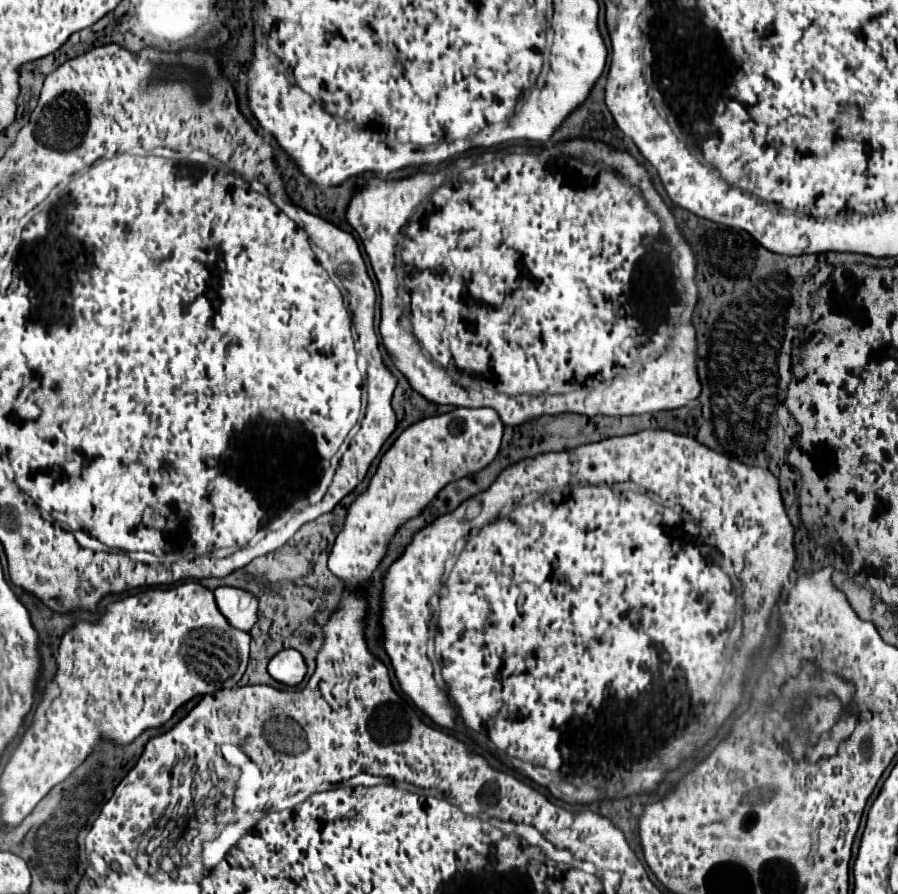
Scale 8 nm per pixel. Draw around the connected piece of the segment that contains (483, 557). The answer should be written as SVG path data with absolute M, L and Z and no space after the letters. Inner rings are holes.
M645 429L645 431L639 431L639 433L633 433L633 435L625 435L625 437L613 437L613 439L605 439L605 441L599 441L599 442L596 442L596 443L589 443L589 445L583 445L583 447L577 447L577 449L571 449L571 451L561 451L561 453L547 453L547 455L539 455L539 457L535 457L535 461L521 461L521 463L517 463L517 465L511 465L511 467L507 467L507 469L505 469L505 471L503 471L503 473L501 473L501 475L499 475L499 477L497 477L497 481L495 481L495 483L493 483L493 485L491 485L491 487L489 487L489 489L487 489L487 491L483 491L483 493L479 493L479 495L475 495L475 497L473 497L473 501L477 501L477 503L481 503L481 513L479 513L479 515L477 515L477 517L475 517L475 519L471 519L471 521L469 521L469 519L467 519L467 515L465 515L465 513L467 513L467 505L469 505L469 501L465 501L465 503L461 503L461 505L459 505L459 507L457 507L457 509L455 509L455 511L451 511L451 513L445 513L445 515L441 515L441 517L439 517L439 519L435 519L435 521L433 521L433 523L431 523L431 525L427 525L427 527L425 527L425 529L421 529L421 531L419 531L419 533L415 533L415 537L413 537L413 541L411 541L411 543L409 543L409 545L407 545L407 549L405 549L405 553L403 553L403 555L401 555L401 557L399 557L399 559L397 559L397 561L395 561L395 563L393 563L393 565L391 565L391 567L389 567L389 571L387 571L387 575L385 575L385 589L383 589L383 635L385 635L385 651L387 651L387 653L389 653L389 657L391 657L391 663L393 663L393 669L395 669L395 675L397 675L397 681L399 681L399 685L401 685L401 689L403 689L403 691L405 691L405 693L407 693L407 695L409 695L409 697L411 697L411 699L413 699L413 703L415 703L415 705L417 705L417 707L419 707L419 709L421 709L421 711L423 711L423 713L425 713L425 715L429 715L429 717L431 717L431 719L433 719L433 721L435 721L435 723L437 723L437 725L439 725L439 727L447 727L447 729L453 729L453 725L457 725L457 713L455 713L455 707L457 707L457 711L459 711L459 717L463 717L463 721L465 721L465 725L467 725L467 727L469 727L469 729L473 729L473 731L483 731L483 733L485 733L485 735L487 735L487 737L489 737L489 739L491 739L491 741L493 741L493 743L495 743L495 745L497 745L497 749L503 749L503 751L507 751L507 753L509 753L509 755L513 755L513 757L519 757L519 759L523 759L523 761L527 761L527 763L533 763L533 765L541 765L541 767L545 767L545 769L549 769L549 771L551 771L551 773L553 773L553 779L551 779L551 781L547 781L547 787L549 787L549 791L551 791L551 793L553 793L553 795L555 795L555 797L559 797L559 799L563 799L563 801L569 801L569 803L591 803L591 801L597 801L597 799L605 799L605 797L609 797L609 799L613 799L613 797L627 797L627 795L635 795L635 793L641 793L641 791L653 791L653 789L655 789L655 787L657 787L657 785L659 785L659 781L661 781L661 779L663 779L663 773L667 773L667 771L669 771L669 769L673 769L673 767L677 767L677 765L679 765L679 761L681 761L681 759L683 759L683 757L685 757L685 755L691 755L691 753L693 753L693 751L699 751L699 750L702 750L702 749L703 749L703 747L704 747L704 744L705 744L705 743L707 743L707 742L708 742L708 741L709 741L709 740L711 740L711 739L713 739L713 738L714 738L714 737L715 737L715 735L716 735L716 730L717 730L717 729L719 729L719 728L718 728L718 725L716 725L716 724L715 724L715 723L716 723L716 722L726 722L726 720L727 720L727 719L728 719L728 718L730 718L730 717L731 717L731 716L733 716L733 715L734 715L734 714L735 714L735 713L737 713L737 712L738 712L738 711L739 711L739 713L740 713L740 709L742 709L742 708L743 708L743 707L744 707L744 706L745 706L745 708L743 708L743 710L744 710L744 709L745 709L745 710L747 710L747 709L748 709L748 708L749 708L749 703L750 703L750 702L751 702L751 697L752 697L752 695L753 695L753 692L752 692L752 689L753 689L753 688L755 688L755 687L757 687L757 685L758 685L758 684L757 684L757 682L758 682L758 679L759 679L759 677L760 677L760 676L757 676L757 677L756 677L756 678L755 678L755 677L754 677L754 647L757 647L757 645L759 645L759 643L763 643L763 633L765 633L765 629L767 629L767 619L769 619L769 615L771 615L771 609L773 609L773 607L775 607L775 601L777 601L777 597L779 597L779 593L781 593L781 589L783 589L783 585L785 585L785 579L787 579L787 575L789 575L789 571L791 571L791 565L793 565L793 561L795 561L795 549L793 549L793 527L791 527L791 521L789 521L789 517L787 517L787 513L785 513L785 507L783 507L783 499L781 499L781 493L779 493L779 485L777 485L777 479L775 479L775 477L773 477L773 475L771 475L771 473L769 473L769 471L767 471L767 469L761 469L761 467L751 467L751 465L743 465L743 463L739 463L739 461L733 461L733 459L729 459L729 457L725 457L725 455L721 455L721 453L717 453L717 451L713 451L713 449L705 449L705 445L701 445L701 443L697 443L697 441L693 441L693 439L691 439L691 437L685 437L685 435L675 435L675 433L671 433L671 431L653 431L653 429ZM529 495L533 495L533 497L539 497L539 499L535 499L535 501L533 501L533 503L527 503L527 505L525 505L525 503L521 503L521 499L523 499L523 497L529 497ZM503 507L513 507L513 509L511 509L511 511L509 511L509 513L505 513L505 517L504 517L504 516L503 516L503 514L501 514L501 509L503 509ZM457 541L466 541L466 542L467 542L467 545L465 545L465 549L463 549L463 551L461 551L461 553L459 553L459 557L457 557L457 565L455 565L455 567L453 567L453 571L451 571L451 573L449 573L449 577L447 577L447 581L445 581L445 573L446 573L446 569L445 569L445 561L447 561L447 557L451 557L451 555L455 555L455 547L457 547ZM439 591L441 591L441 613L439 613L439 621L437 621L437 631L435 631L435 635L433 635L433 643L435 643L435 653L437 653L437 657L439 657L439 663L441 663L441 673L443 673L443 681L445 681L445 683L447 683L447 693L449 693L449 697L447 697L447 693L445 693L445 691L443 691L443 689L441 689L441 687L439 687L439 685L437 685L437 683L435 683L435 677L433 677L433 667L431 667L431 661L429 661L429 657L427 657L427 651L425 651L425 649L427 649L427 641L429 641L429 619L431 619L431 615L433 615L433 607L431 607L431 605L429 605L429 599L431 599L431 597L433 597L433 595L439 595ZM563 743L565 743L565 749L569 749L569 751L567 751L567 765L565 765L565 769L569 769L569 773L563 773L563 763L565 763L565 757L561 757L561 745L563 745Z

